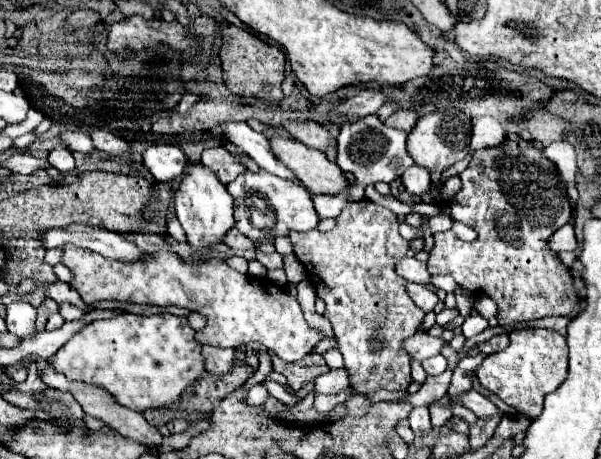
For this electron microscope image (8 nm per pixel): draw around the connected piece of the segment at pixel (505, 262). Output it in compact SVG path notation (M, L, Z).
M506 138L500 146L476 150L460 178L462 190L446 202L446 212L452 220L472 226L478 236L474 242L460 242L452 230L434 234L428 272L432 276L450 274L462 288L470 290L474 296L490 296L498 304L498 324L506 330L506 334L510 334L510 328L514 324L528 324L530 320L546 316L576 316L580 312L580 298L574 288L572 272L548 246L550 236L572 218L572 206L566 194L566 186L562 184L554 162L550 162L542 154L542 150L534 148L530 142Z

